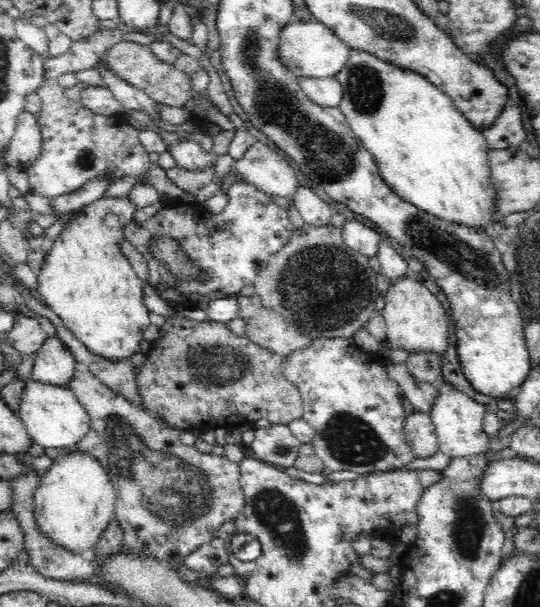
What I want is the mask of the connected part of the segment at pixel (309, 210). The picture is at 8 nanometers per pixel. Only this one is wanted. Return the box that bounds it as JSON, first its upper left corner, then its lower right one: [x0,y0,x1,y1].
[292,186,336,227]

